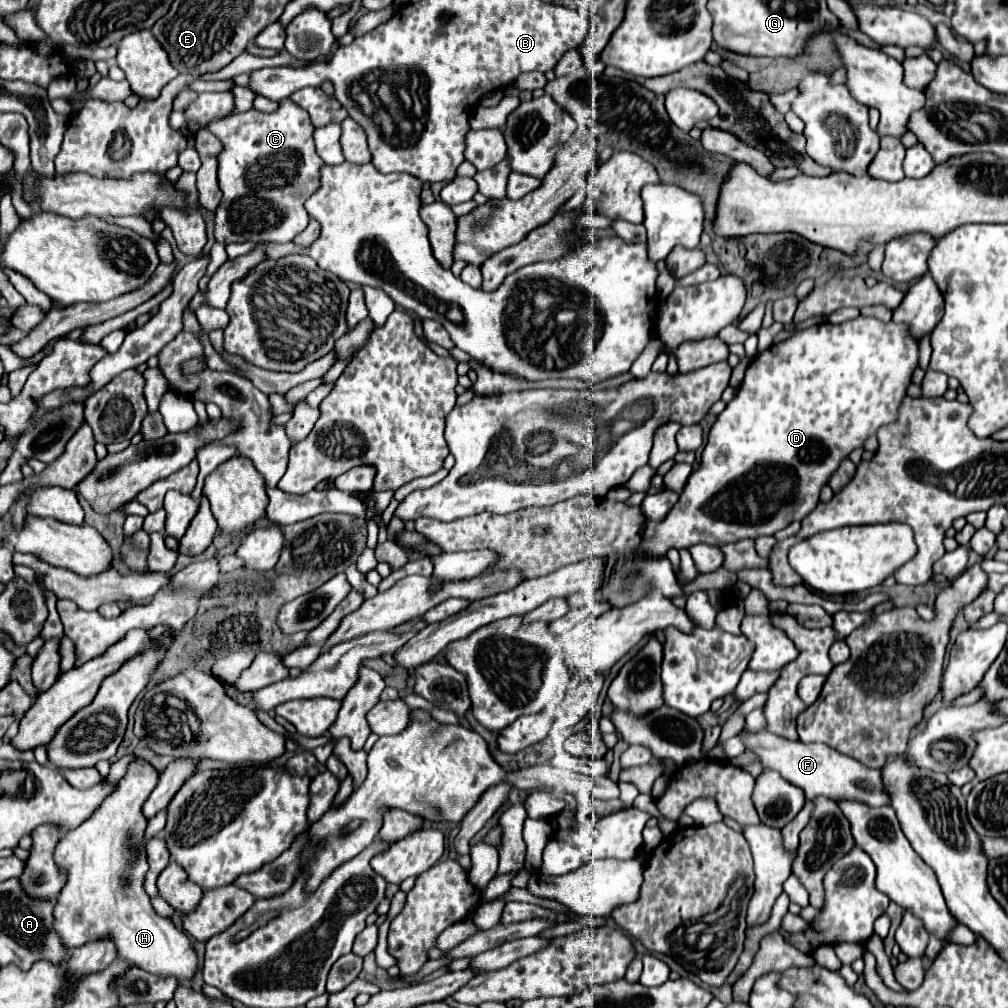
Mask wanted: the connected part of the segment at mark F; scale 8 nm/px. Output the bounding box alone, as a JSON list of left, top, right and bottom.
[739,730,889,806]

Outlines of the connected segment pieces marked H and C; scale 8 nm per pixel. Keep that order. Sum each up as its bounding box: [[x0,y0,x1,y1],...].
[[53,762,197,984],[209,98,325,244]]

